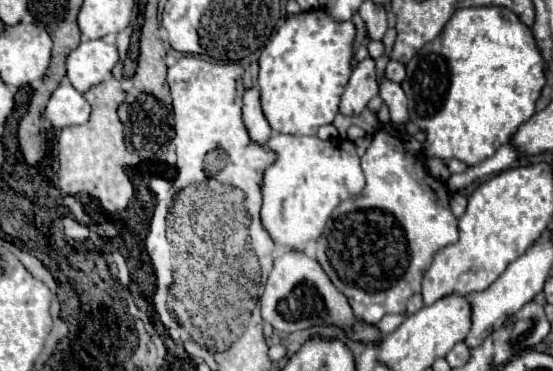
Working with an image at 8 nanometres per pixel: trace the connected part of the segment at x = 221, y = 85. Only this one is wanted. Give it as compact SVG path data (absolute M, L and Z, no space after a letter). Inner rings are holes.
M183 56L177 60L175 66L167 72L167 84L171 88L173 98L173 112L175 112L175 152L177 152L177 168L183 172L183 154L203 154L205 174L213 176L219 182L227 182L231 186L237 186L245 192L245 208L251 218L249 224L249 236L255 250L255 256L259 258L261 276L263 282L271 268L271 252L273 252L273 240L269 234L261 228L259 222L259 208L261 208L261 178L263 168L275 160L275 154L271 150L265 152L263 146L251 144L245 124L241 120L241 98L243 98L243 84L241 84L243 68L239 64L215 64L205 62L195 56Z

